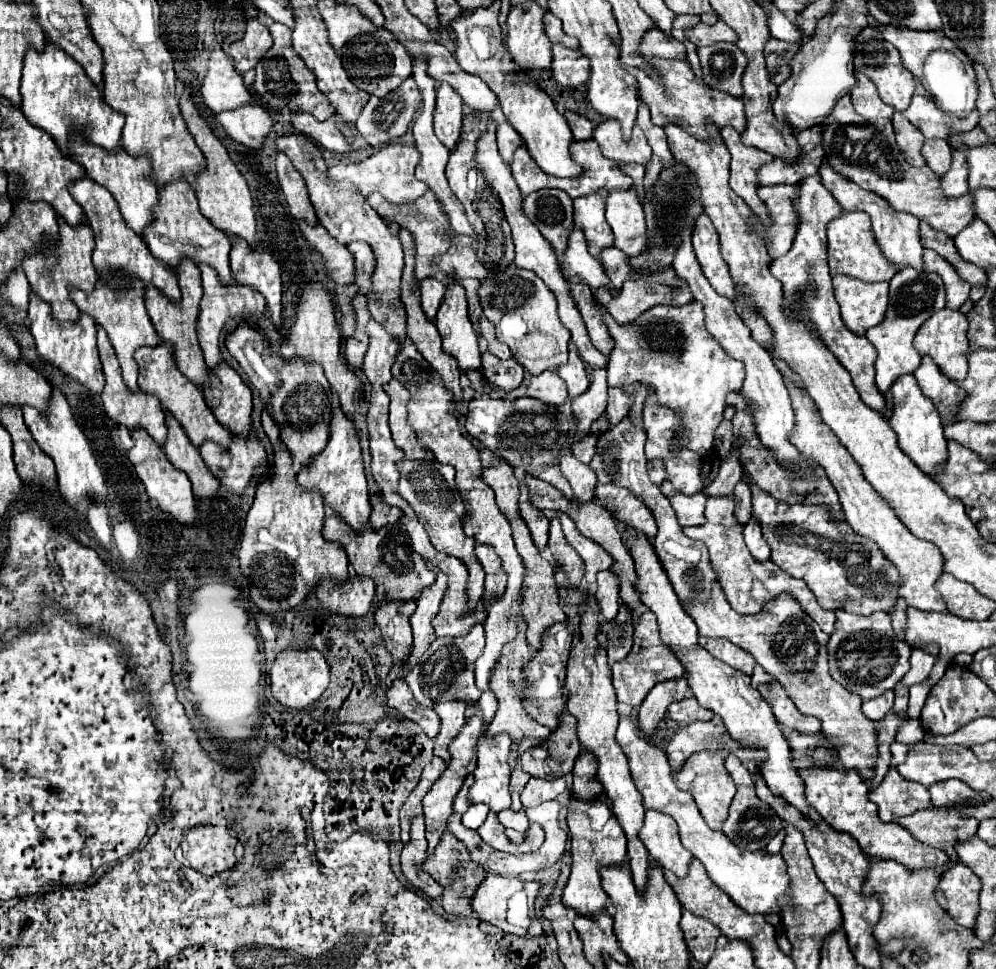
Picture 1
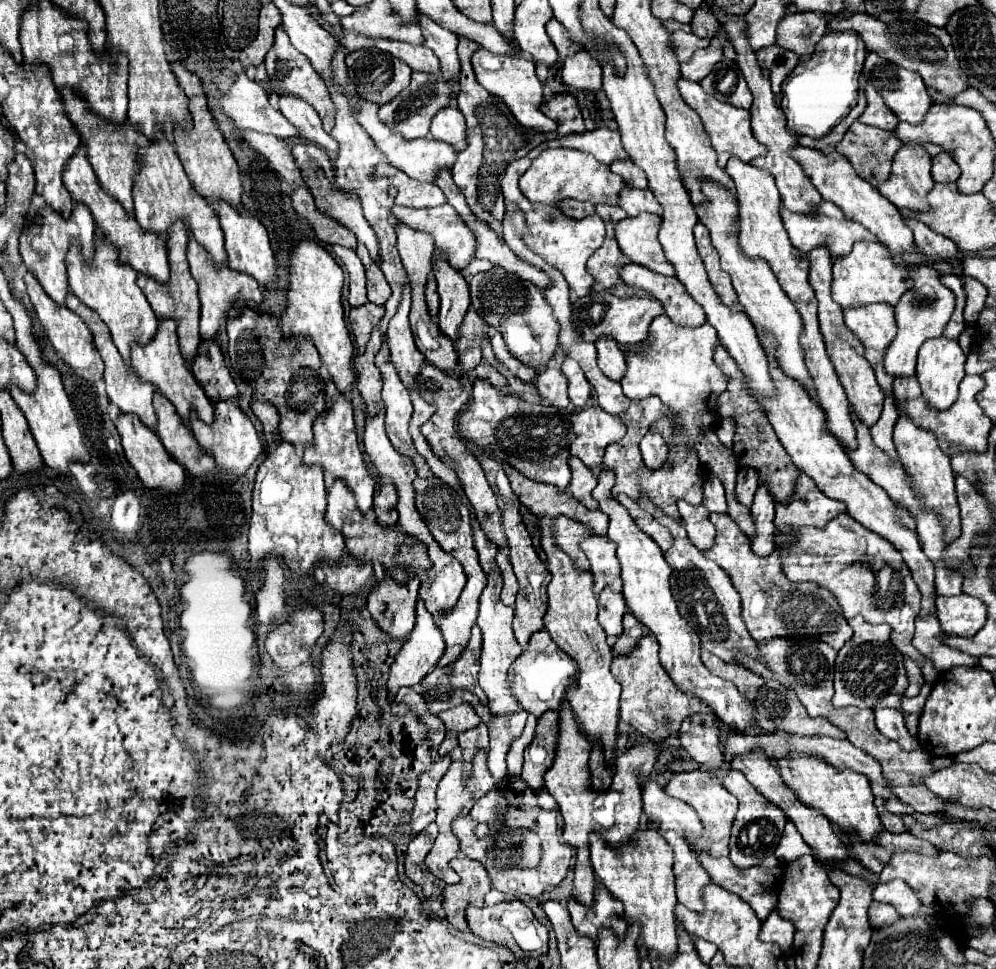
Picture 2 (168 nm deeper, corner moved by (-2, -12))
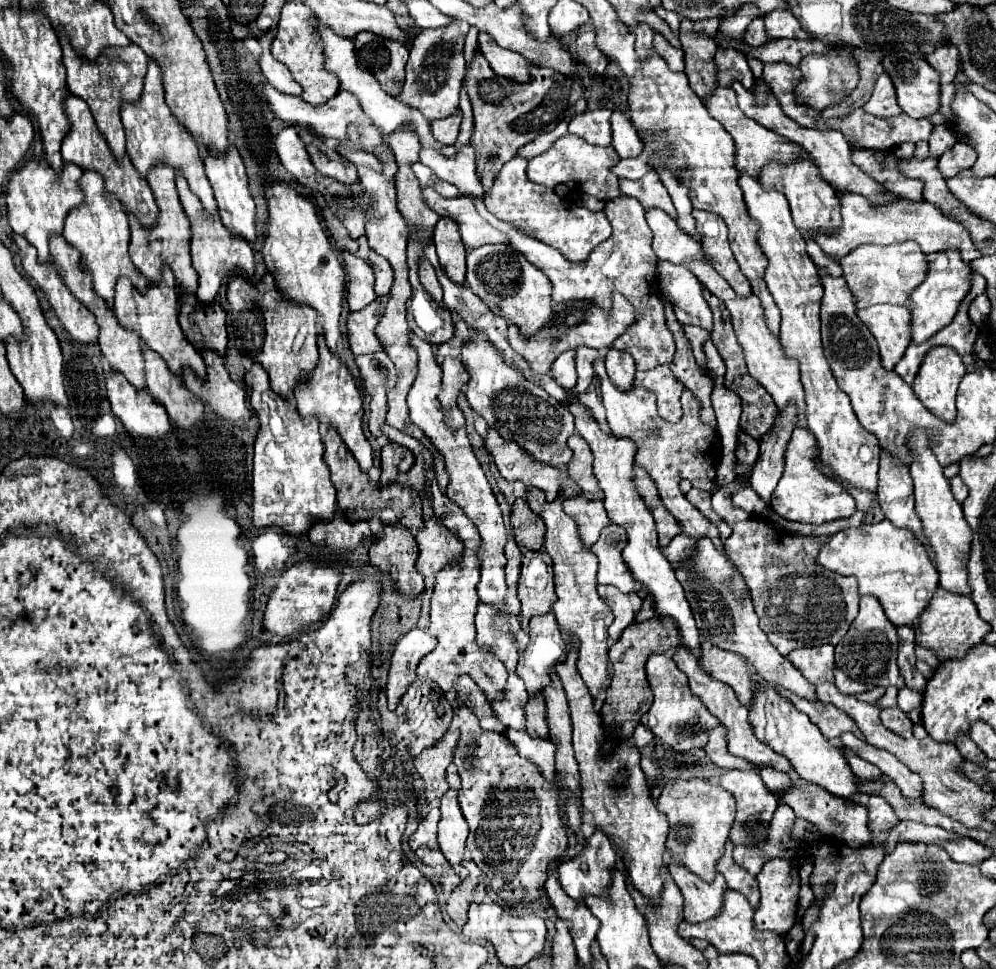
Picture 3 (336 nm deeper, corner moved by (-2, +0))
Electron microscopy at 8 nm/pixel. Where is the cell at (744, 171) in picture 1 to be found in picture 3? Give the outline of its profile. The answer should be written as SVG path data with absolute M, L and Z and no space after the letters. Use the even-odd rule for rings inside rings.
M746 171L740 173L738 185L744 193L748 215L758 223L758 245L768 259L764 281L782 313L782 345L786 347L786 353L790 357L800 361L800 375L806 393L808 429L818 441L820 457L824 459L824 463L830 463L830 467L834 467L840 479L852 481L856 487L866 487L868 491L876 491L880 445L878 439L870 431L866 431L856 419L848 395L838 387L830 371L830 365L824 357L820 341L822 281L818 277L818 271L814 271L814 261L806 253L806 239L794 225L788 201L780 191L764 191L760 181L750 177ZM862 445L868 445L874 453L874 459L868 463L860 461L858 457Z

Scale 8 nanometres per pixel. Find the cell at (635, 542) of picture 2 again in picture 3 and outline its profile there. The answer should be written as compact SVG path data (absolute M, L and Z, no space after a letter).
M574 401L570 405L570 413L576 419L576 431L580 433L580 437L586 439L586 443L590 445L592 453L594 453L594 477L602 489L602 493L606 495L606 511L612 523L620 525L626 529L628 535L628 543L622 551L622 557L630 569L630 573L634 575L634 579L638 583L642 583L644 591L654 599L654 611L658 617L670 617L680 633L680 647L688 649L690 653L694 653L696 657L700 657L700 631L694 625L694 615L690 611L690 605L686 601L684 589L678 583L674 569L670 565L670 561L662 555L662 549L658 547L658 535L656 535L656 527L652 521L650 511L646 511L646 505L642 503L642 497L638 495L638 491L634 491L634 483L632 483L632 465L634 465L634 443L630 439L614 439L612 435L606 435L600 431L598 423L594 419L590 419L590 415L586 415L586 407L578 401Z

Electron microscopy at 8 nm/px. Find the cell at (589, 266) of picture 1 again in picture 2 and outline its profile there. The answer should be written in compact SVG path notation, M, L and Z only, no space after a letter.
M524 157L520 161L514 161L508 165L504 177L502 177L502 195L506 201L512 201L522 213L524 213L524 219L528 223L528 229L526 229L526 243L532 251L538 251L538 255L542 255L542 259L546 259L546 263L550 263L552 267L556 267L564 279L568 281L568 287L570 287L570 301L578 301L580 297L588 295L590 289L592 289L592 283L594 279L588 275L586 271L586 261L588 257L598 249L602 247L604 243L604 223L598 215L590 215L586 219L570 219L566 215L562 215L562 211L558 211L558 205L540 205L540 203L530 203L518 189L518 179L522 177L522 173L530 167L530 159Z

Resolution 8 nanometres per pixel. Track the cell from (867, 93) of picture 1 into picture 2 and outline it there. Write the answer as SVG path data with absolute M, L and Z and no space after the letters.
M866 85L866 97L868 97L868 107L860 115L858 121L872 125L872 127L878 127L878 129L892 131L898 125L898 117L886 107L882 95L878 95L878 91L872 85Z

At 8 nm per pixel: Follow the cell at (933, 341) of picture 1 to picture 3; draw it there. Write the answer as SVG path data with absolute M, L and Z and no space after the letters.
M936 345L932 347L922 365L920 365L920 371L912 383L912 389L914 393L918 395L918 399L926 405L928 411L932 411L934 415L938 415L940 419L946 419L946 421L952 421L954 415L956 415L956 389L958 389L958 383L962 379L962 375L966 373L966 365L962 361L962 357L952 349L952 347L944 347L944 345Z

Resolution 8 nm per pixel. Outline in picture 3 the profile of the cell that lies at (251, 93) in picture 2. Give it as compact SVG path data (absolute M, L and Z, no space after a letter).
M264 83L264 99L268 101L272 113L282 119L284 123L290 125L300 125L306 129L312 129L312 133L316 133L322 139L334 137L334 139L344 139L346 137L346 127L350 123L356 123L362 135L362 145L368 149L374 149L376 145L382 143L382 137L378 137L378 131L372 131L370 123L366 123L366 115L362 115L362 109L358 107L358 103L354 103L354 95L350 95L348 91L338 91L338 95L334 99L330 99L328 103L320 105L320 107L312 107L310 103L306 103L302 97L290 97L290 95L282 95L280 91L276 91L270 83Z

